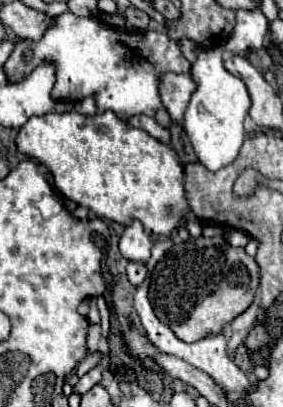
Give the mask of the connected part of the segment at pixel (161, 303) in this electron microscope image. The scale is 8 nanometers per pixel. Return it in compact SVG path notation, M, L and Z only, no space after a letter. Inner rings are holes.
M220 233L210 239L198 237L198 239L188 239L188 241L176 243L154 267L152 277L150 277L148 297L154 307L156 317L164 325L168 325L180 341L194 343L194 341L200 341L202 337L220 333L226 323L230 323L240 313L244 313L250 307L250 303L258 291L258 283L260 283L260 267L256 265L254 257L246 255L246 251L242 247L232 247L224 239L224 233Z

